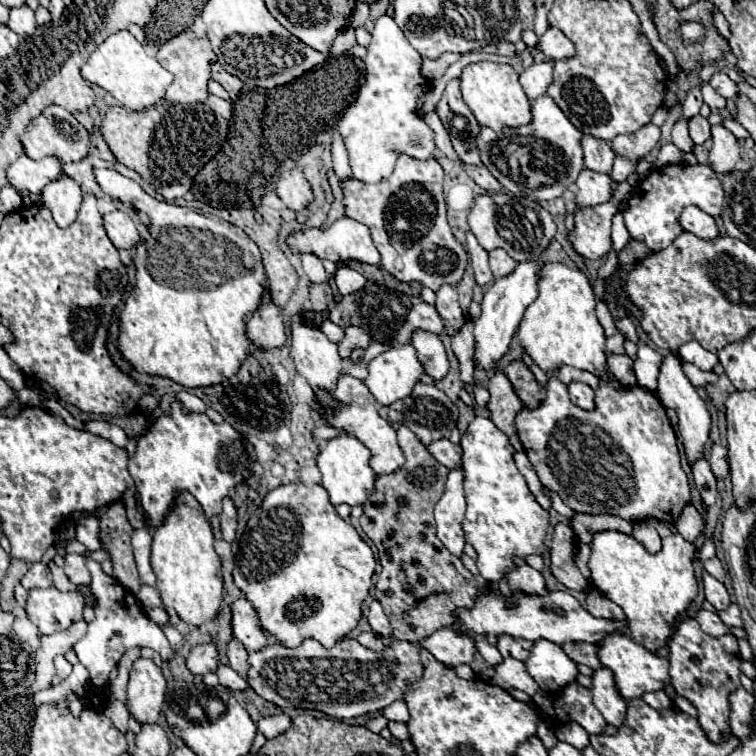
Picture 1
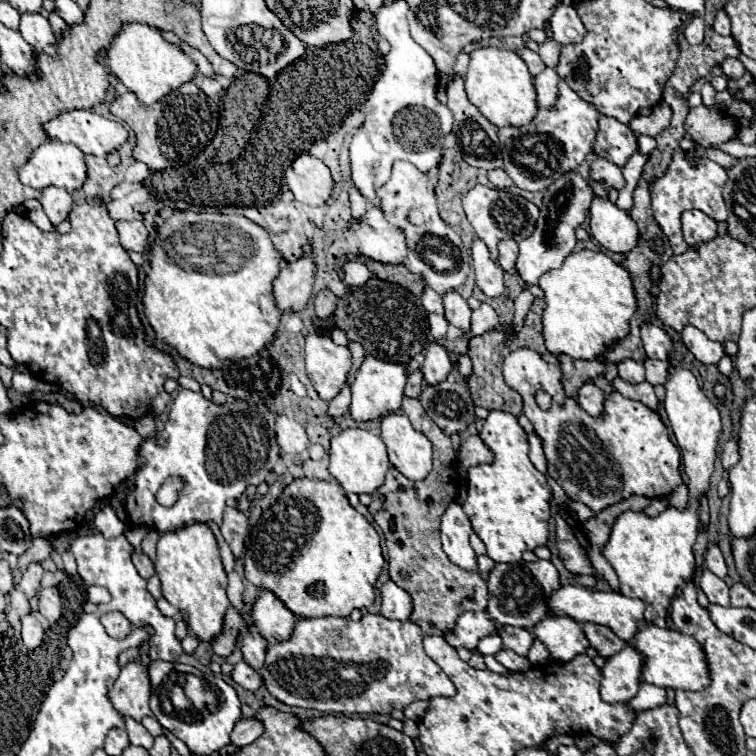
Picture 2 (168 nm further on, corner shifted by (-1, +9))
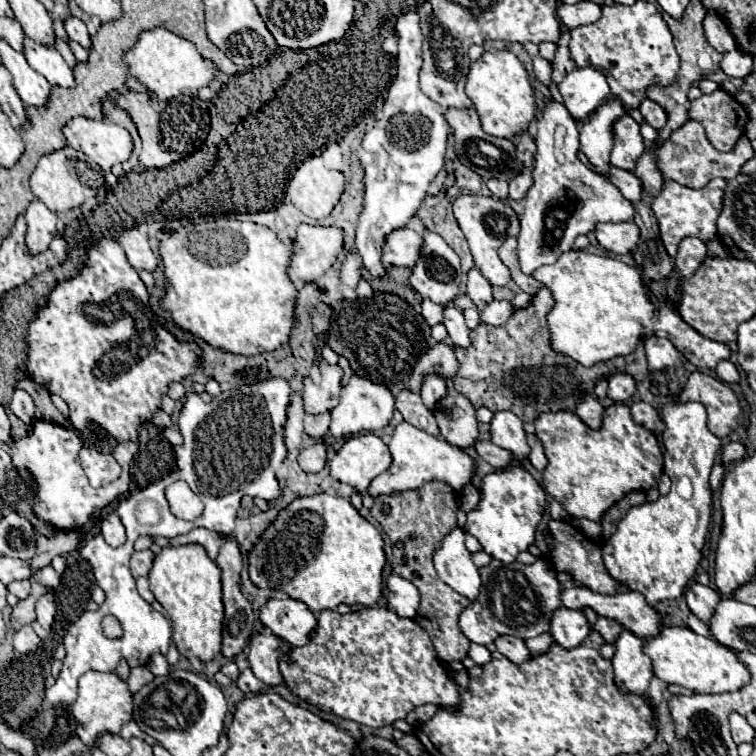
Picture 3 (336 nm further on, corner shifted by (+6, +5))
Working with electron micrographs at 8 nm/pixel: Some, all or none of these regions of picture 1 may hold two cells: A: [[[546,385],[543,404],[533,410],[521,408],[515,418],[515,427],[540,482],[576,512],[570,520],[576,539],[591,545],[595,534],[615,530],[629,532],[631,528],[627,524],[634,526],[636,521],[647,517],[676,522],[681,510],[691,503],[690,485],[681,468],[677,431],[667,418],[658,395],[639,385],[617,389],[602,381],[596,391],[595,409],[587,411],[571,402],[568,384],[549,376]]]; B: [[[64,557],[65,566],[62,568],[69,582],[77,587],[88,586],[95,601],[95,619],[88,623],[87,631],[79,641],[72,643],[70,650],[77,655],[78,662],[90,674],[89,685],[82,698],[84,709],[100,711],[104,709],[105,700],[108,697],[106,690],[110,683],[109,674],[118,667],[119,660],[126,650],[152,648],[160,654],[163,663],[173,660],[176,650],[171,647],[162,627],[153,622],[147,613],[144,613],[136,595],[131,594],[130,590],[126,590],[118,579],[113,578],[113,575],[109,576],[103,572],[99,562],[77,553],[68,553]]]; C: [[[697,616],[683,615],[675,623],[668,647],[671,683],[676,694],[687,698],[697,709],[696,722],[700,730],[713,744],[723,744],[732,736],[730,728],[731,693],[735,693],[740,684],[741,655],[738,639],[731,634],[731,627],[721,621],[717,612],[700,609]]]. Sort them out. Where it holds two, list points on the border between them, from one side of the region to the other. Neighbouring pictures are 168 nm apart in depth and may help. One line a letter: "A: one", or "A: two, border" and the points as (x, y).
A: two, border (576, 513), (611, 513), (635, 521)
B: two, border (84, 556), (83, 559), (90, 574), (90, 579), (87, 582), (88, 585)
C: two, border (696, 617), (698, 625), (710, 635), (720, 636), (730, 633)

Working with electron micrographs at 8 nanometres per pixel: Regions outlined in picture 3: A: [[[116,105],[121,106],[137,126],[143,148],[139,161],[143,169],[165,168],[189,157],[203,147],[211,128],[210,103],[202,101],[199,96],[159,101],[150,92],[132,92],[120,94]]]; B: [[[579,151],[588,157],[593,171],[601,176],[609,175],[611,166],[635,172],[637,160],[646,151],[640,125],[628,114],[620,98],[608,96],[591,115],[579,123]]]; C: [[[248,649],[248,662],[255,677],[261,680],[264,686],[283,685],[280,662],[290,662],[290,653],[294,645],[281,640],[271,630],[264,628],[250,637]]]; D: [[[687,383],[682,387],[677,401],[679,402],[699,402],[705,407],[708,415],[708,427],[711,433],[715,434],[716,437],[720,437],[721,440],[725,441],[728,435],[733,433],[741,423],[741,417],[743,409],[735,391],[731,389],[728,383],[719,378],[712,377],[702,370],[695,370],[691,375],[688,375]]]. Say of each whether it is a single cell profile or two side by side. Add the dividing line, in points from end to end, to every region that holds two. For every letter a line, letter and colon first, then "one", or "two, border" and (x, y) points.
A: one
B: two, border (628, 114), (621, 116), (613, 125), (613, 144), (609, 153), (609, 163), (611, 165)
C: one
D: one

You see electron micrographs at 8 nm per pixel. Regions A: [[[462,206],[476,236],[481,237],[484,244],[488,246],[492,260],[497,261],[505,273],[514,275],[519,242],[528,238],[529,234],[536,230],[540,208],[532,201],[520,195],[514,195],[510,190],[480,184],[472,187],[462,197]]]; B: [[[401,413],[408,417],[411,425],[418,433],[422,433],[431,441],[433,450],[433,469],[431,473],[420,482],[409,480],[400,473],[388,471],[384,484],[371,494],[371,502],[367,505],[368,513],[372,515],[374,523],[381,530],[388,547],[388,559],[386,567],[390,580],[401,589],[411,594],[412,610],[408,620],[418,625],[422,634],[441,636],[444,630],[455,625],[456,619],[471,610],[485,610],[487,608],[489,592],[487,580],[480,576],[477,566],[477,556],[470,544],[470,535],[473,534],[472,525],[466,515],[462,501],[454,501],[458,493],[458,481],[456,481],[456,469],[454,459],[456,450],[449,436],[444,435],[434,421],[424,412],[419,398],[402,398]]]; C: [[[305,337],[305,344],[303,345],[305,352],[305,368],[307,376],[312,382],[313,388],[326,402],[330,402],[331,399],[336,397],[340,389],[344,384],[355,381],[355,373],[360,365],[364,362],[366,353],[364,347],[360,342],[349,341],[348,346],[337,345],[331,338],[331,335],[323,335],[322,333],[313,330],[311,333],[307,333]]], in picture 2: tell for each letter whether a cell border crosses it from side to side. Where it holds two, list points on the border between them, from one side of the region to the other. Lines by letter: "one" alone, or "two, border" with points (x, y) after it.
A: two, border (518, 242), (512, 238), (502, 239), (496, 245), (497, 260)
B: two, border (453, 500), (440, 515), (438, 525), (440, 544), (443, 552), (458, 567), (477, 572)
C: two, border (348, 346), (352, 364), (346, 375), (347, 381)

